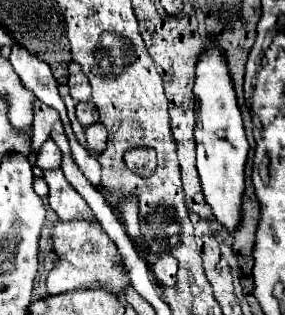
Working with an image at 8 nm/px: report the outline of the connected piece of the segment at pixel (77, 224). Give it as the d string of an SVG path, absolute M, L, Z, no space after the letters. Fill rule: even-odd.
M86 220L58 222L50 230L50 236L52 236L54 252L58 260L54 262L54 268L46 278L48 294L62 294L62 292L72 292L80 288L102 286L108 292L116 294L118 298L124 298L130 286L130 276L124 266L124 258L98 222L86 222Z

